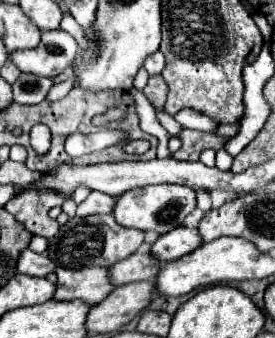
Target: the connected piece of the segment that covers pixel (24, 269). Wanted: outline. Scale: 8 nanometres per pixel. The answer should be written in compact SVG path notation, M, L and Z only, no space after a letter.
M25 249L23 255L19 255L17 271L33 277L45 277L47 273L55 271L55 263L47 255L39 255L39 253L33 253L31 249Z

